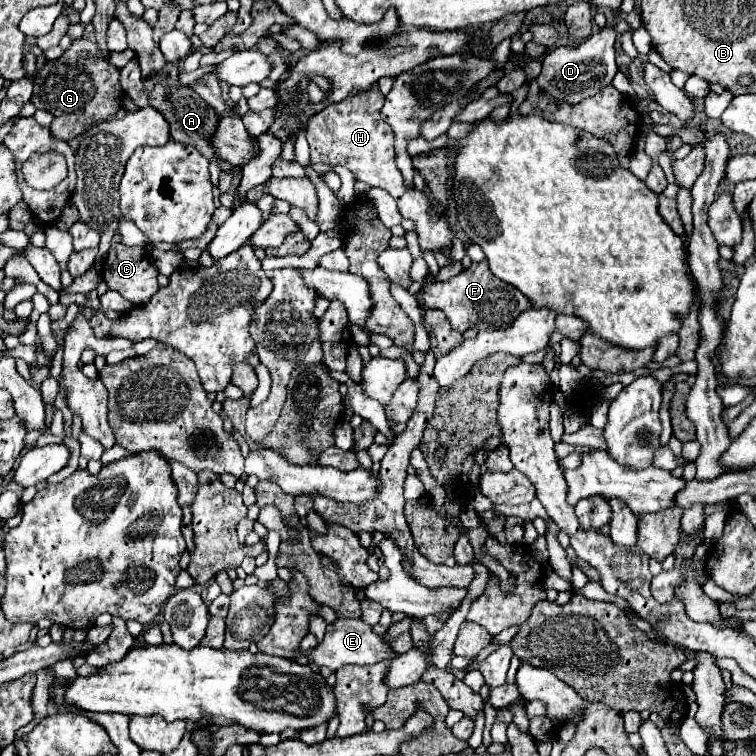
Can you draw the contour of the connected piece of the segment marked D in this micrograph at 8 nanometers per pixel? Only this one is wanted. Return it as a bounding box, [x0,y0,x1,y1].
[529,26,617,104]

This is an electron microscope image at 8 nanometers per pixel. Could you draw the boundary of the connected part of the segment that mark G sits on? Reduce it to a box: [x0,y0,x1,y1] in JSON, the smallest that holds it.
[31,38,123,140]

